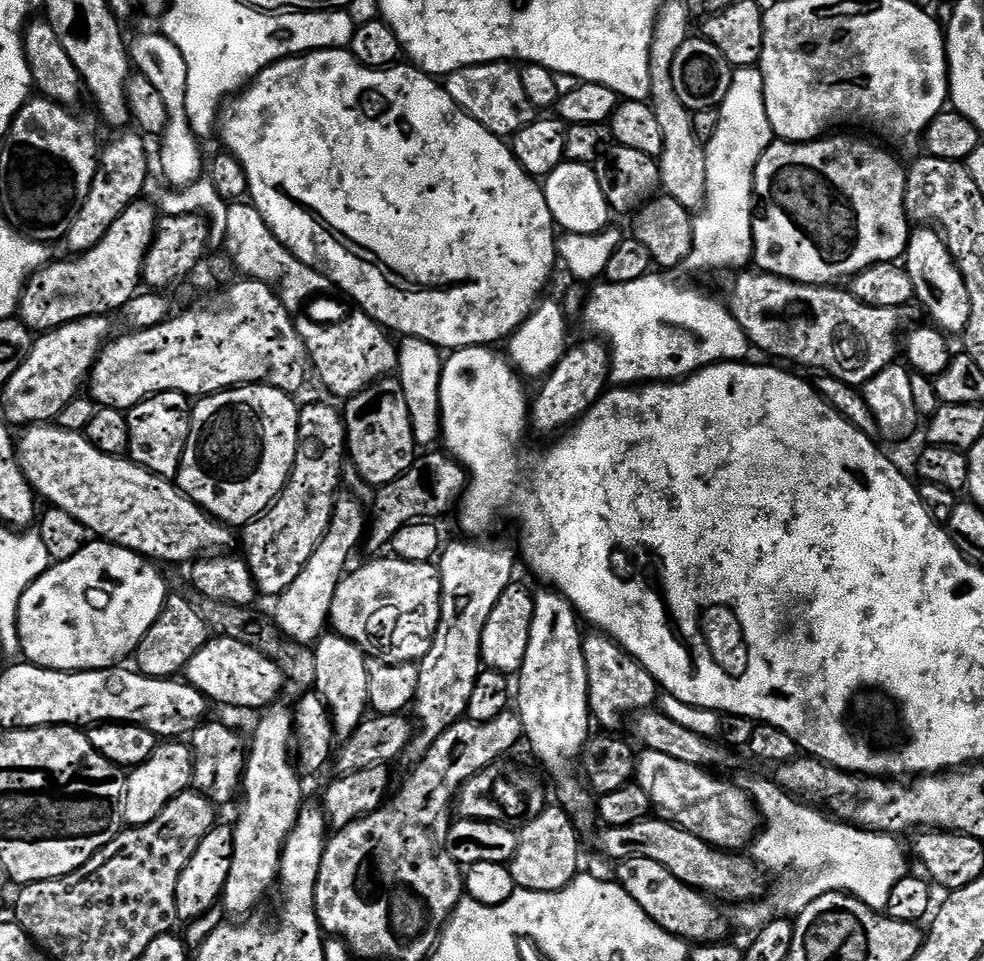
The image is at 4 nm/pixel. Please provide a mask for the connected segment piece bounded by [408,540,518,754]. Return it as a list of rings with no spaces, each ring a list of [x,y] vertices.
[[[480,540],[461,541],[450,545],[447,543],[438,560],[440,585],[443,588],[443,594],[440,596],[439,624],[430,650],[418,664],[420,673],[418,674],[418,690],[414,701],[414,709],[416,708],[414,720],[418,725],[418,731],[408,743],[408,752],[412,754],[414,752],[416,752],[415,754],[423,754],[430,750],[430,746],[434,746],[432,716],[459,716],[462,718],[467,713],[470,696],[482,671],[482,630],[485,629],[485,624],[489,620],[498,598],[502,596],[514,580],[514,576],[512,576],[514,562],[517,563],[518,558],[513,547],[512,549],[508,546],[488,548]]]

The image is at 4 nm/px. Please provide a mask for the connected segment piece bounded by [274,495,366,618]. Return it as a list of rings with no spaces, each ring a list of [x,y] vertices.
[[[341,495],[333,506],[328,529],[318,542],[317,548],[310,555],[309,561],[302,566],[298,578],[286,587],[284,593],[275,597],[275,615],[280,616],[324,616],[331,617],[334,606],[334,594],[341,580],[349,571],[348,559],[366,536],[366,508],[352,496]]]

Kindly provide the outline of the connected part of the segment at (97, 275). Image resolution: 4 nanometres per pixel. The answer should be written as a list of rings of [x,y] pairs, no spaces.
[[[135,202],[129,205],[122,214],[118,215],[114,224],[107,230],[105,237],[88,252],[73,255],[68,260],[53,259],[44,267],[37,270],[33,276],[28,277],[28,283],[24,286],[24,293],[20,295],[19,319],[25,327],[33,333],[43,334],[51,332],[54,328],[61,328],[82,318],[91,316],[111,317],[112,312],[127,309],[128,303],[135,300],[142,288],[144,275],[144,259],[152,245],[152,239],[156,233],[156,221],[158,213],[147,202]]]

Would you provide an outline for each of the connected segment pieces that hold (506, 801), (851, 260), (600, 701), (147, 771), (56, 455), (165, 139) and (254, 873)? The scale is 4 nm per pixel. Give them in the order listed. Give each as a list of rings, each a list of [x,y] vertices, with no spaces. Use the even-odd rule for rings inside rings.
[[[504,758],[484,768],[474,778],[460,789],[460,795],[454,801],[454,808],[465,820],[487,820],[494,824],[511,825],[512,812],[521,812],[525,821],[538,818],[546,807],[544,801],[544,788],[540,780],[532,772],[511,764],[511,759]]]
[[[829,134],[818,140],[808,140],[804,144],[789,144],[786,140],[777,139],[764,151],[756,167],[756,177],[752,194],[754,207],[752,209],[752,258],[755,267],[762,272],[769,272],[799,284],[818,284],[821,286],[836,286],[849,278],[858,275],[875,264],[890,264],[899,261],[908,248],[910,221],[904,209],[904,195],[908,173],[905,165],[900,165],[890,153],[868,140],[855,140],[852,136],[836,136]]]
[[[592,630],[589,633],[584,636],[588,706],[595,723],[604,727],[601,729],[612,730],[608,728],[616,728],[623,722],[624,712],[651,709],[655,705],[652,703],[656,700],[658,685],[656,679],[627,650],[608,639],[603,632]]]
[[[157,743],[154,754],[150,754],[146,762],[136,765],[128,772],[128,785],[124,799],[125,825],[137,828],[154,822],[154,818],[158,818],[158,814],[162,814],[162,810],[166,810],[166,806],[170,806],[174,798],[178,798],[178,794],[189,791],[192,788],[194,760],[195,755],[187,743]]]
[[[54,424],[31,425],[23,432],[24,436],[17,441],[17,456],[33,491],[41,499],[48,499],[49,505],[68,513],[89,533],[159,563],[187,563],[202,553],[231,549],[228,547],[236,542],[227,525],[204,512],[173,481],[162,479],[130,458],[103,452],[82,432],[68,431]]]
[[[163,33],[142,34],[129,43],[129,59],[133,67],[153,83],[166,105],[167,128],[160,138],[160,169],[163,179],[174,188],[183,188],[197,181],[204,170],[204,161],[189,119],[186,118],[186,62],[182,54]]]
[[[277,702],[269,705],[262,713],[254,732],[253,740],[250,740],[248,755],[245,763],[245,773],[242,781],[242,800],[244,804],[238,816],[238,822],[234,824],[234,846],[232,864],[228,868],[227,881],[222,895],[222,907],[227,915],[242,914],[251,915],[251,912],[271,890],[275,887],[280,873],[281,850],[285,840],[293,829],[297,816],[304,807],[302,801],[301,775],[294,761],[294,733],[295,719],[291,707]]]

